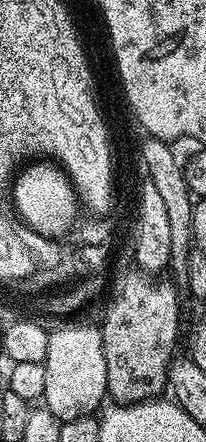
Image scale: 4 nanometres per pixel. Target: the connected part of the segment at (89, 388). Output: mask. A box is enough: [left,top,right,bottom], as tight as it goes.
[42,324,108,420]

